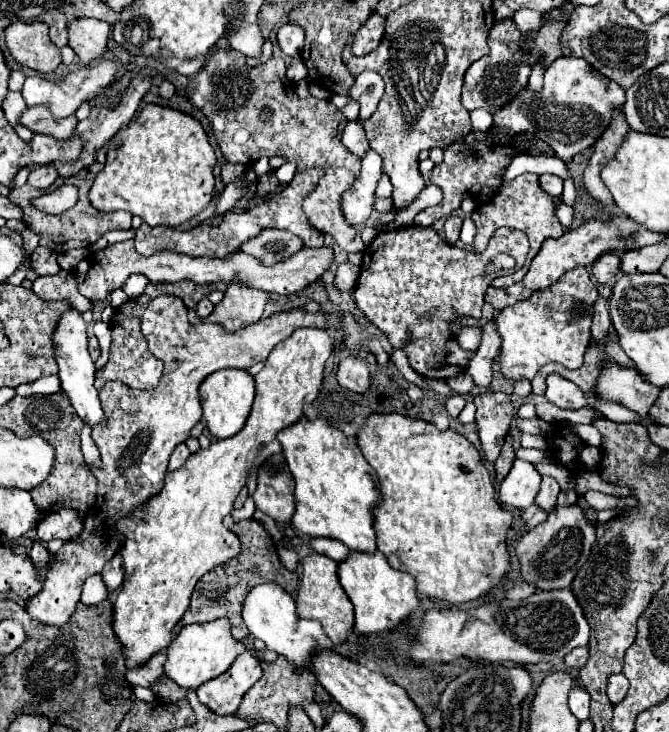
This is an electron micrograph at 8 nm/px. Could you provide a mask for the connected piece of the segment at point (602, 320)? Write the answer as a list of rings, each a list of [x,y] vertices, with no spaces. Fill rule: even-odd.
[[[599,295],[599,299],[595,301],[595,309],[593,309],[593,327],[591,327],[593,341],[603,341],[609,329],[611,329],[611,317],[607,311],[607,301],[605,297]]]

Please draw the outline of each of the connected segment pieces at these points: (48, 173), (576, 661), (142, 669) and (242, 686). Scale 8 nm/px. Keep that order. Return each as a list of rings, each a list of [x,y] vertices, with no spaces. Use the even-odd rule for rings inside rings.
[[[43,165],[43,167],[35,167],[31,173],[29,173],[29,179],[27,179],[27,185],[35,187],[35,189],[49,189],[55,181],[57,181],[57,169],[53,165]]]
[[[579,647],[579,649],[573,649],[567,657],[565,657],[565,663],[567,667],[571,669],[583,669],[587,665],[587,657],[589,657],[589,649],[587,647]]]
[[[155,653],[147,663],[137,665],[137,669],[127,669],[127,681],[131,685],[149,687],[151,681],[157,681],[163,677],[163,665],[165,665],[165,653]]]
[[[243,653],[243,657],[239,657],[239,661],[231,665],[231,669],[227,669],[227,673],[197,687],[199,701],[203,701],[203,705],[207,705],[213,713],[231,715],[259,677],[259,659]]]

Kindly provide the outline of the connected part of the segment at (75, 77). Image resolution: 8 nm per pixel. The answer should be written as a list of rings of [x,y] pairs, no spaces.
[[[103,59],[95,65],[87,65],[83,69],[73,71],[66,77],[67,82],[53,81],[53,79],[45,79],[41,75],[33,75],[33,77],[27,77],[21,93],[23,93],[23,99],[27,103],[27,107],[35,107],[35,105],[49,105],[53,109],[53,117],[55,119],[61,119],[61,117],[67,117],[71,113],[75,113],[81,106],[83,101],[89,101],[93,99],[95,95],[101,93],[103,87],[107,87],[111,81],[113,81],[113,75],[115,75],[115,65],[109,61],[109,59]]]

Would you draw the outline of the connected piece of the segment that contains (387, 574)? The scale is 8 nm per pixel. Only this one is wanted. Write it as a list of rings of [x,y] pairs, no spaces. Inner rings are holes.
[[[381,551],[367,555],[367,553],[351,553],[351,557],[347,557],[347,561],[339,563],[339,581],[345,589],[345,593],[349,595],[349,599],[355,605],[355,635],[385,635],[395,631],[399,625],[403,625],[403,621],[415,613],[415,609],[419,607],[419,597],[417,597],[417,587],[415,587],[415,579],[403,571],[395,571],[389,563],[387,557],[383,557]]]

